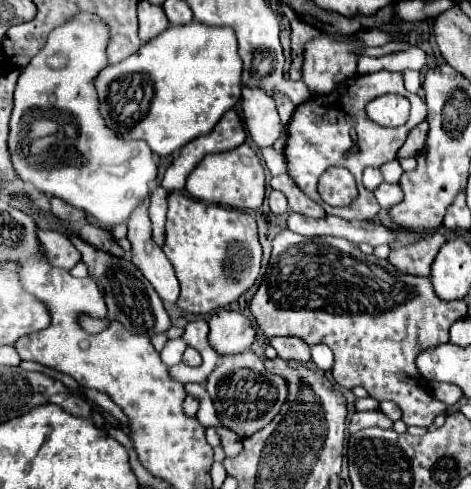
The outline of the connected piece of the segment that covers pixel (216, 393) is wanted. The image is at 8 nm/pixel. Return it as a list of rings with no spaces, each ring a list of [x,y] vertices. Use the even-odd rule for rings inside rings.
[[[252,350],[234,356],[222,356],[214,372],[208,376],[206,388],[222,424],[240,438],[246,438],[266,426],[280,412],[280,406],[288,396],[288,382],[282,376],[268,372],[262,358]]]

